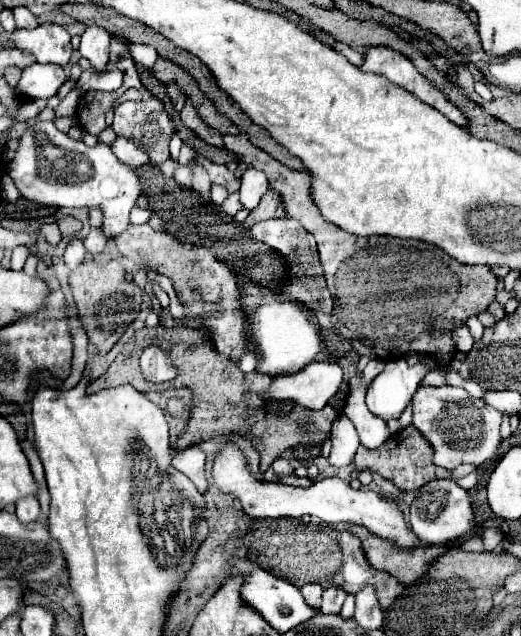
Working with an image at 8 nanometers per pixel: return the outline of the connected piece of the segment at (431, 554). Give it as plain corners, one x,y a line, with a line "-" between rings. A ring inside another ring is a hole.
349,526
349,530
363,540
363,548
367,554
367,560
373,568
385,570
399,578
405,584
417,582
427,570
429,564
447,552
445,546
417,546
417,548
397,548
389,540
381,540
379,536
373,536
373,532
361,528
361,526

